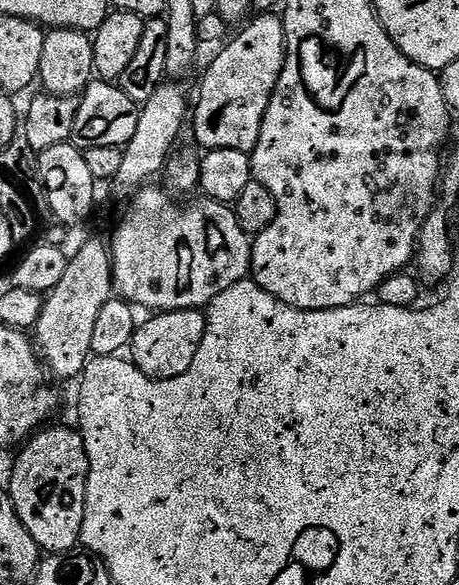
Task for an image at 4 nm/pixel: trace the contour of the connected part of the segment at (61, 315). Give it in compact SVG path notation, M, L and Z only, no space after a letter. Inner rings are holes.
M85 241L81 250L70 256L63 279L44 298L41 314L35 326L35 345L48 372L57 377L80 378L91 360L91 339L95 336L95 322L99 311L114 296L113 259L108 244Z

